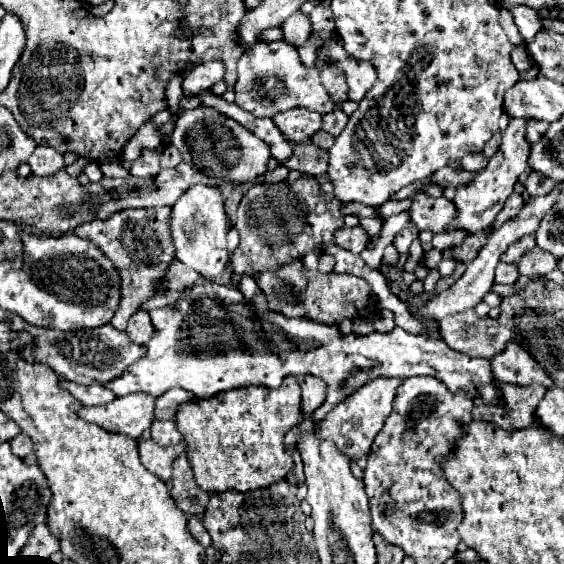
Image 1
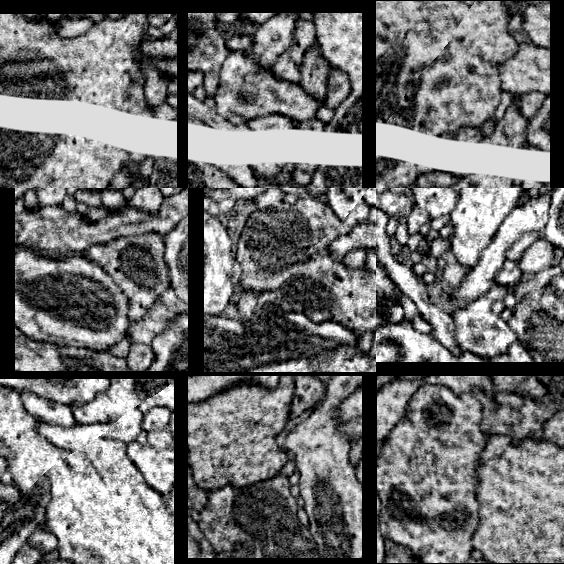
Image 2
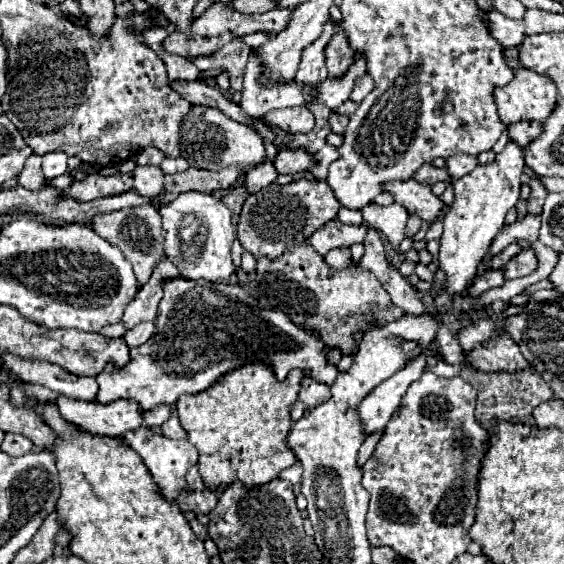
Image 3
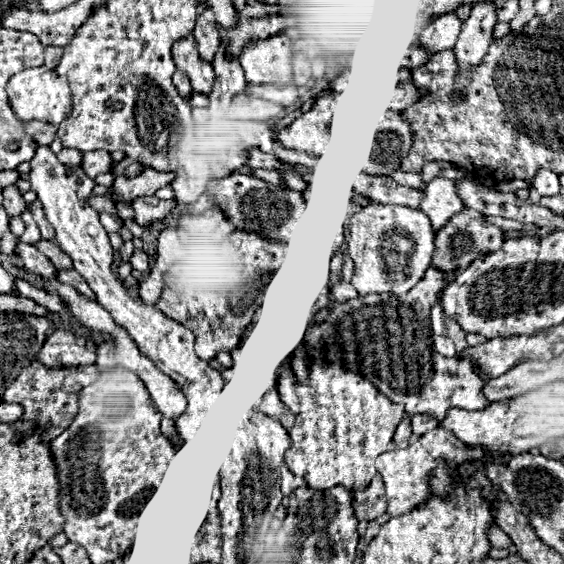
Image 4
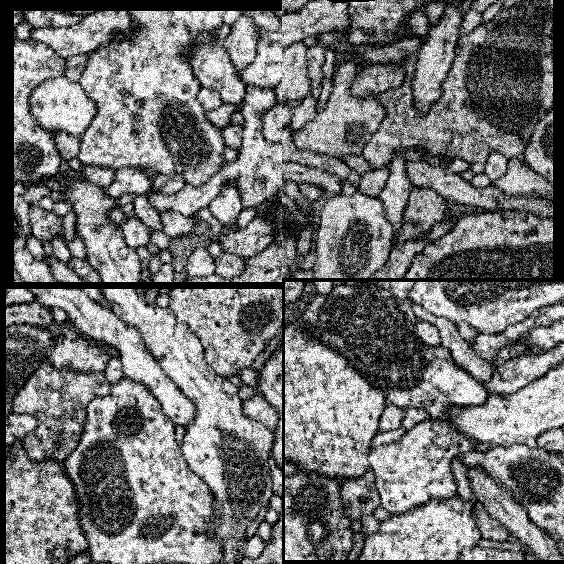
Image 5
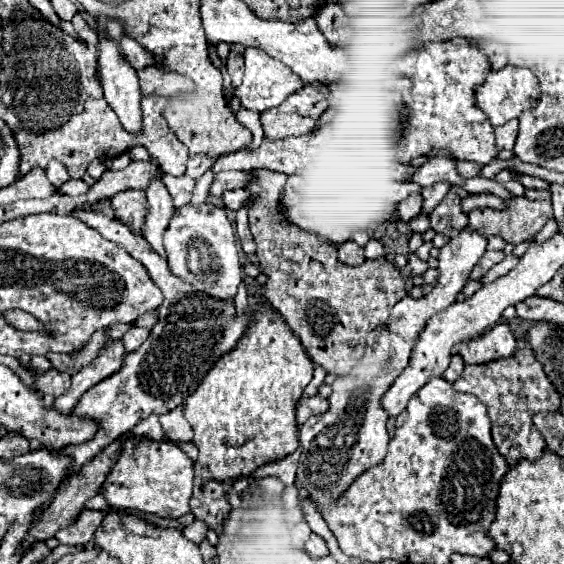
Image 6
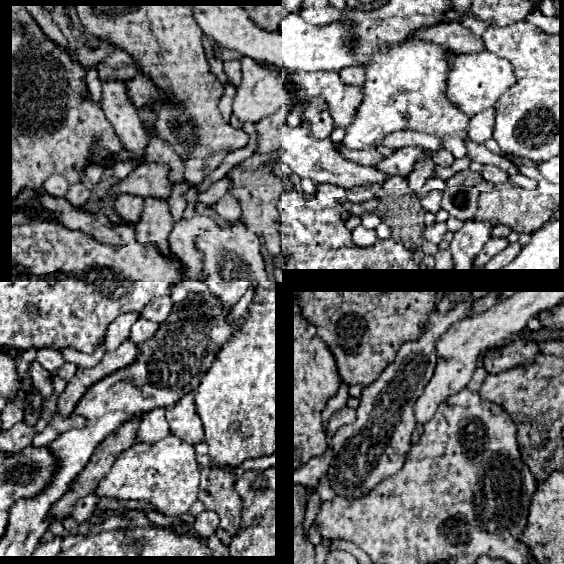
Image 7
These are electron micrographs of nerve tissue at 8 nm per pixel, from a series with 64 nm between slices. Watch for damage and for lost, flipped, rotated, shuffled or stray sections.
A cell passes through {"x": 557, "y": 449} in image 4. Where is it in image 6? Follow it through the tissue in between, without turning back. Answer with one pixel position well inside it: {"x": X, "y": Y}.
{"x": 12, "y": 446}

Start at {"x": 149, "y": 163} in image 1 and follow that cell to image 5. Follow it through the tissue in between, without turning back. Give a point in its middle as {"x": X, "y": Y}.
{"x": 394, "y": 197}

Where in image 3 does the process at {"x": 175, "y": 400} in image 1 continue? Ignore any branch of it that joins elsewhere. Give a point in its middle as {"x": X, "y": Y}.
{"x": 155, "y": 417}

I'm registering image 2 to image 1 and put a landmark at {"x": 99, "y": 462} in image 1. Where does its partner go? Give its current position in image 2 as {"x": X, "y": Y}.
{"x": 93, "y": 466}

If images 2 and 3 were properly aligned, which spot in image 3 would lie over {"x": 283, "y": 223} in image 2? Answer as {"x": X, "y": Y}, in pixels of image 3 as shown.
{"x": 281, "y": 201}

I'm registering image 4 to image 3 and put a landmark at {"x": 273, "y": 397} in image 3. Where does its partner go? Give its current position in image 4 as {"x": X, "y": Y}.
{"x": 311, "y": 406}

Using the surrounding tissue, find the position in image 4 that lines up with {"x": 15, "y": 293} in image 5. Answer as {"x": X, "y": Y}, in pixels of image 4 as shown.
{"x": 2, "y": 283}

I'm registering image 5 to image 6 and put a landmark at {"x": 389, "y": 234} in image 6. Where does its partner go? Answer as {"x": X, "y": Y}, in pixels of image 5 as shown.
{"x": 187, "y": 244}

